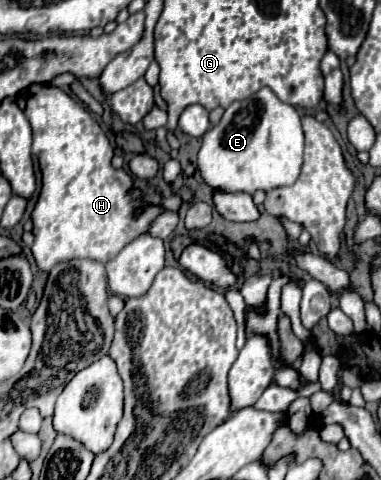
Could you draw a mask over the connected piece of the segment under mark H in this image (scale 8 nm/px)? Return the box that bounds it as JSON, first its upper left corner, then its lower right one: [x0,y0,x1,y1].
[24,83,162,271]

